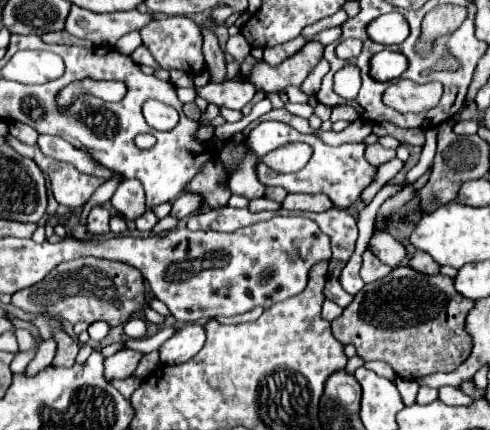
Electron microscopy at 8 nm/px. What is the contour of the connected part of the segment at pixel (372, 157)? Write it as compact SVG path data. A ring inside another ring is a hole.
M374 143L374 145L368 145L366 147L366 161L370 165L380 165L380 163L386 163L390 159L396 157L396 150L386 149L380 145L380 143Z

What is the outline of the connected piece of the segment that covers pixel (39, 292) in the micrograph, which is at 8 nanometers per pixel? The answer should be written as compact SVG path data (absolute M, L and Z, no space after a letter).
M82 257L58 265L56 269L52 269L52 273L48 273L48 277L44 277L44 281L14 293L12 305L20 307L26 313L48 313L50 317L60 321L106 321L110 327L118 327L130 321L134 313L146 305L144 279L140 277L138 269L132 269L132 265L100 257Z

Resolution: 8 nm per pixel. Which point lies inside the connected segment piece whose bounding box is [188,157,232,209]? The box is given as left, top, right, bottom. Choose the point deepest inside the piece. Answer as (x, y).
(207, 183)

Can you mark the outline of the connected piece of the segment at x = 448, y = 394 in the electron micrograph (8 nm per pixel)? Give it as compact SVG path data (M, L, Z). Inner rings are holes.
M440 387L440 401L446 405L456 405L456 407L468 407L472 405L472 397L468 397L466 393L462 393L456 387Z

